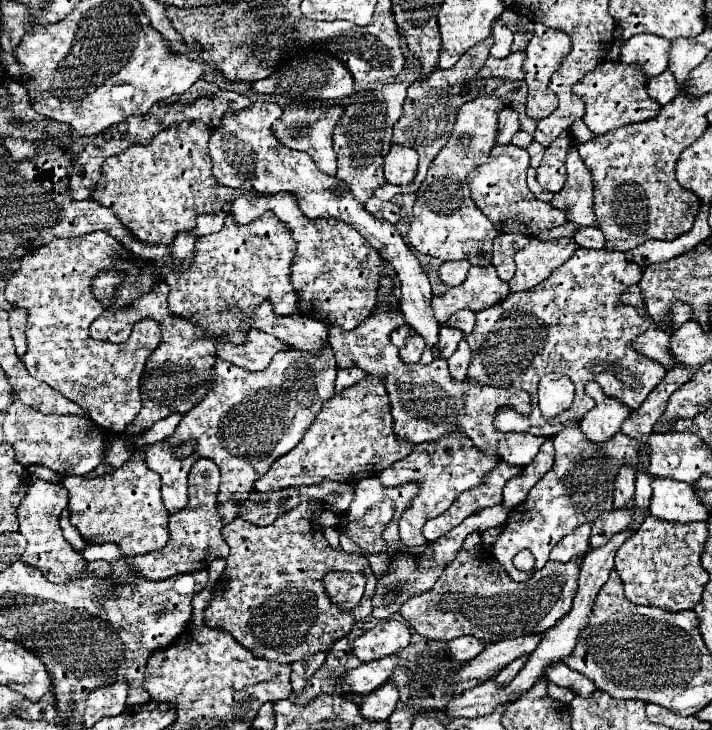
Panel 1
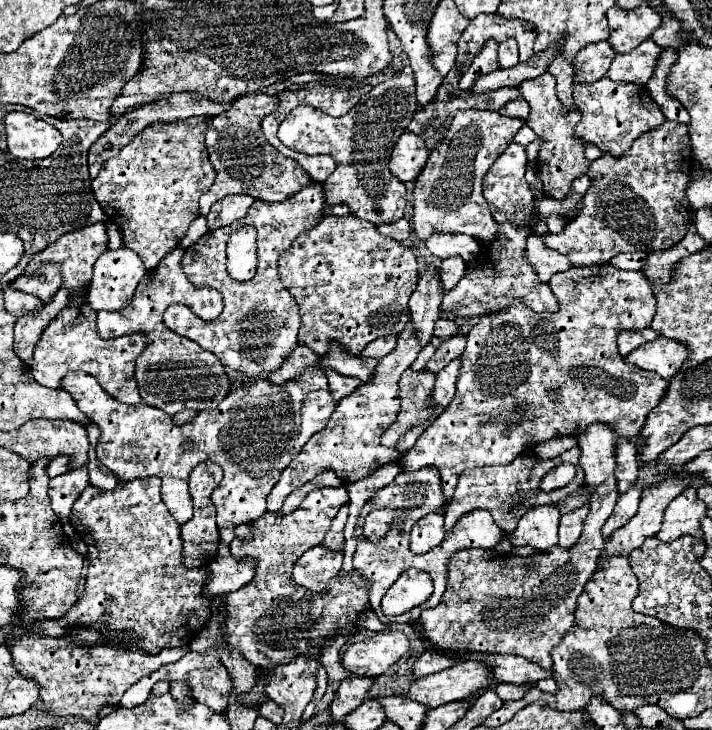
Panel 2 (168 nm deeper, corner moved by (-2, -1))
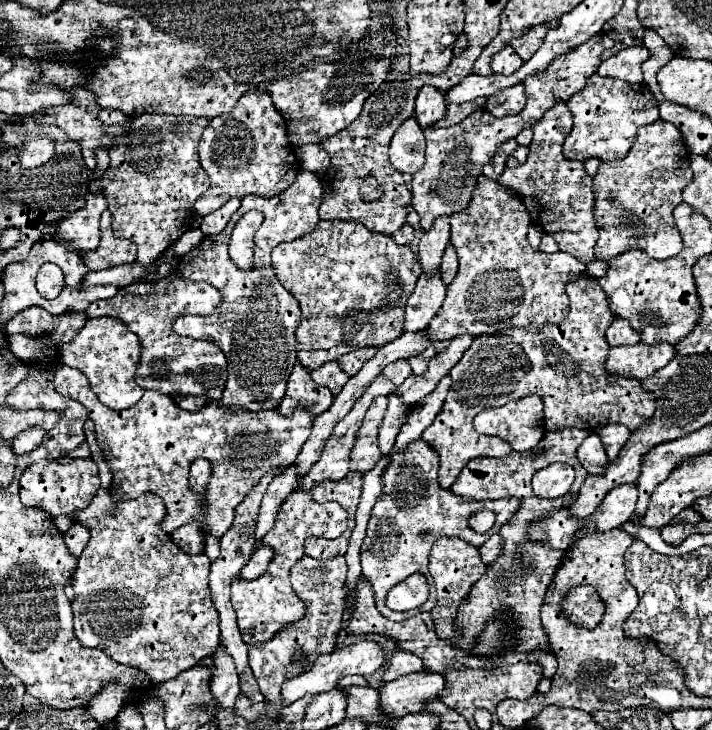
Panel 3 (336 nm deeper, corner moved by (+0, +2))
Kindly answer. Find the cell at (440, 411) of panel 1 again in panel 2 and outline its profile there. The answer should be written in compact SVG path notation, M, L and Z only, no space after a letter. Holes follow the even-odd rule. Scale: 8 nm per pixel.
M407 369L401 375L399 391L397 391L397 395L401 399L401 409L399 409L393 425L389 425L385 435L381 435L381 445L395 447L399 437L405 431L413 429L419 423L425 423L425 419L429 419L429 415L433 411L427 407L427 399L433 393L433 383L435 383L435 375L429 375L429 371Z

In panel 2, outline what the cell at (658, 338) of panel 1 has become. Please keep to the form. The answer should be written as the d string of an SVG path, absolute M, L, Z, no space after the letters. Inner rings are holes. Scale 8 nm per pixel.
M641 329L641 331L619 331L619 339L617 339L617 347L619 347L619 353L621 357L629 355L633 349L637 349L639 345L647 343L647 341L653 341L657 339L659 333L653 331L653 329Z

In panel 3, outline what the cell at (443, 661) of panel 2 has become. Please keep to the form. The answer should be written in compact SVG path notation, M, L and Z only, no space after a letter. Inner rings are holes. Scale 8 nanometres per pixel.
M397 650L391 654L391 660L385 668L385 674L383 674L383 680L385 682L391 682L399 676L407 676L407 674L413 674L413 672L423 672L425 670L425 664L419 656L411 654L411 652L403 652L403 650Z

